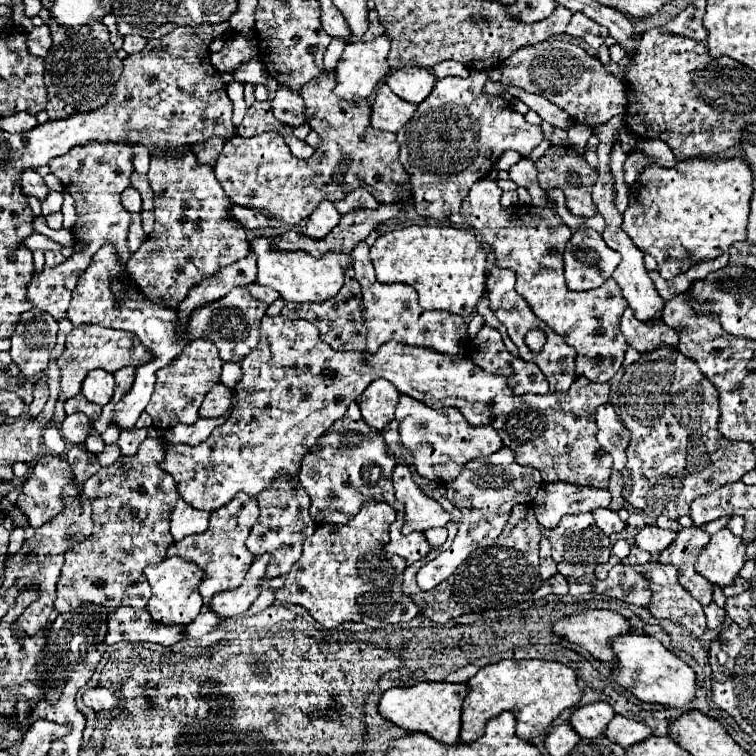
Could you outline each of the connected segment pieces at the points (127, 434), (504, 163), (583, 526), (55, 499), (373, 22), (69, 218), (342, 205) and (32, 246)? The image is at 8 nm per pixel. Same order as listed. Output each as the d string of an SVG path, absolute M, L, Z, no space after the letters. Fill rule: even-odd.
M130 429L130 431L122 431L120 439L118 439L118 447L122 455L136 455L136 447L148 437L148 429Z
M506 151L506 153L498 159L496 169L510 169L512 165L516 165L516 163L518 163L518 159L520 159L520 155L518 155L516 151Z
M592 513L580 515L566 515L552 531L550 531L550 545L552 545L552 559L558 563L558 573L564 577L590 577L596 565L602 565L610 557L610 539L596 527Z
M46 455L30 469L30 477L20 487L22 493L16 501L16 505L28 517L30 527L42 527L64 509L62 487L72 481L72 469L60 457ZM30 517L40 519L30 521Z
M370 9L370 11L368 11L368 31L364 33L364 39L370 41L370 39L374 39L376 35L384 35L384 27L378 23L376 11Z
M64 191L64 205L62 205L62 215L64 215L64 227L70 229L76 221L76 211L74 211L74 199L68 191Z
M356 189L350 195L346 195L346 199L338 201L334 205L340 211L340 215L346 215L348 211L356 211L356 209L376 209L376 207L380 207L380 203L366 189Z
M34 233L34 235L30 235L26 241L26 247L30 249L30 251L36 251L36 249L42 249L42 251L54 251L54 249L60 249L60 245L56 243L56 241L52 241L52 239L48 239L48 237L44 237L44 235L40 235L40 233Z

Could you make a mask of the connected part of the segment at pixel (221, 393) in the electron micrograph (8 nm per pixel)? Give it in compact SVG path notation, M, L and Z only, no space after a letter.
M216 383L200 407L200 417L220 417L230 409L230 403L232 391L226 389L222 383Z

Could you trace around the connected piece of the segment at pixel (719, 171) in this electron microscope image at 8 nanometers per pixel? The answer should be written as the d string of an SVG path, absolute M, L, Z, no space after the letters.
M690 157L672 169L652 165L640 173L634 185L630 185L630 203L624 211L622 231L634 241L640 251L650 253L658 261L658 273L662 279L672 279L680 273L686 273L696 263L720 257L732 243L746 239L752 191L754 175L748 163L740 157Z

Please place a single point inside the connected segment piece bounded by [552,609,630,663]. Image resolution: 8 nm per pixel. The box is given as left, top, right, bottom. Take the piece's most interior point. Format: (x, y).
(594, 630)

